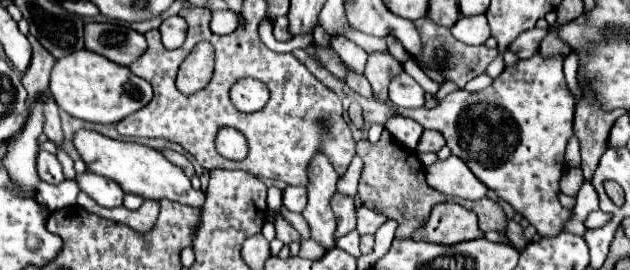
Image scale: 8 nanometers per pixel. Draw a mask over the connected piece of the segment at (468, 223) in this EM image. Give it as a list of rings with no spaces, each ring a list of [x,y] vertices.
[[[452,202],[438,204],[438,208],[432,210],[428,222],[412,234],[414,240],[442,246],[454,246],[482,236],[484,232],[476,224],[476,214]]]

